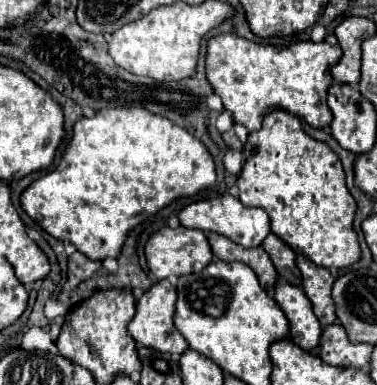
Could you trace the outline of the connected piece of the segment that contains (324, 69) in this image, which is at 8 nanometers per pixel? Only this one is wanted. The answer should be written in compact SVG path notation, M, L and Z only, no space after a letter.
M218 34L208 40L206 74L214 92L222 98L224 108L250 132L258 130L266 112L272 112L274 108L282 108L314 128L326 128L332 120L332 112L326 104L328 88L332 84L330 68L338 62L340 54L342 48L328 42L306 40L290 46L272 46L236 34Z

